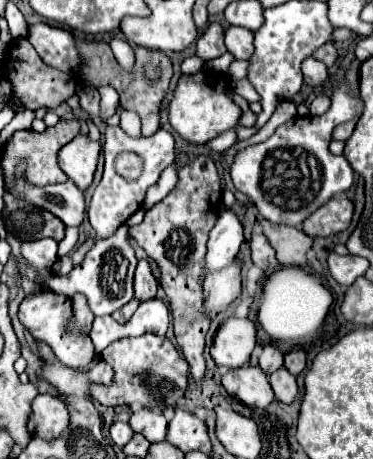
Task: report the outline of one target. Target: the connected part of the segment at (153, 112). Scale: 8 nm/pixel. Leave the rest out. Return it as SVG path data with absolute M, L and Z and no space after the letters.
M79 41L79 55L81 55L81 65L79 65L79 73L75 73L75 83L79 85L111 85L117 93L119 93L119 105L127 111L135 111L141 117L143 123L143 135L153 135L159 129L159 109L161 109L161 101L169 89L169 79L173 77L173 65L171 59L161 53L161 51L151 51L145 47L133 47L135 51L135 69L143 69L145 61L155 61L161 67L161 81L157 85L147 85L143 81L143 77L137 77L131 71L121 69L121 65L117 63L117 59L113 57L113 51L109 47L109 43L105 41Z

